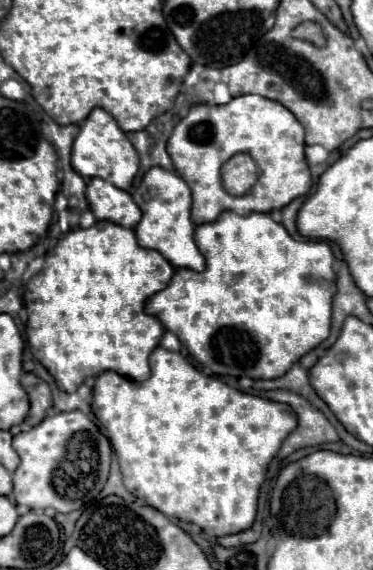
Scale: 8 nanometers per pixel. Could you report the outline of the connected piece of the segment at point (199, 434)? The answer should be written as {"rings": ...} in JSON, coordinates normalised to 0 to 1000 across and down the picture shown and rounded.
{"rings":[[[418,609],[402,623],[402,644],[408,644],[408,658],[397,668],[381,668],[381,672],[365,672],[365,668],[349,668],[306,651],[279,651],[273,658],[257,661],[257,672],[252,672],[252,704],[247,704],[247,721],[257,728],[257,735],[284,749],[290,756],[290,770],[295,770],[295,781],[316,802],[316,812],[322,812],[322,826],[327,826],[327,844],[332,844],[332,854],[370,875],[386,875],[402,889],[424,893],[429,900],[450,904],[450,907],[477,907],[483,914],[504,914],[504,918],[525,918],[536,928],[547,928],[558,939],[574,939],[574,942],[595,942],[595,939],[622,939],[622,935],[643,935],[643,932],[660,932],[676,925],[681,918],[681,907],[686,907],[686,879],[692,879],[692,861],[697,861],[697,851],[708,844],[708,833],[713,833],[713,823],[718,823],[718,812],[729,809],[729,802],[740,798],[740,791],[751,788],[761,767],[772,767],[772,760],[794,749],[794,725],[783,721],[777,725],[777,714],[767,707],[735,707],[735,704],[718,704],[718,700],[702,700],[702,696],[686,696],[686,693],[665,693],[665,689],[649,689],[638,682],[622,682],[611,679],[606,672],[584,668],[579,661],[558,661],[547,658],[542,651],[531,651],[504,630],[493,630],[483,619],[472,616],[450,616],[440,609]]]}

